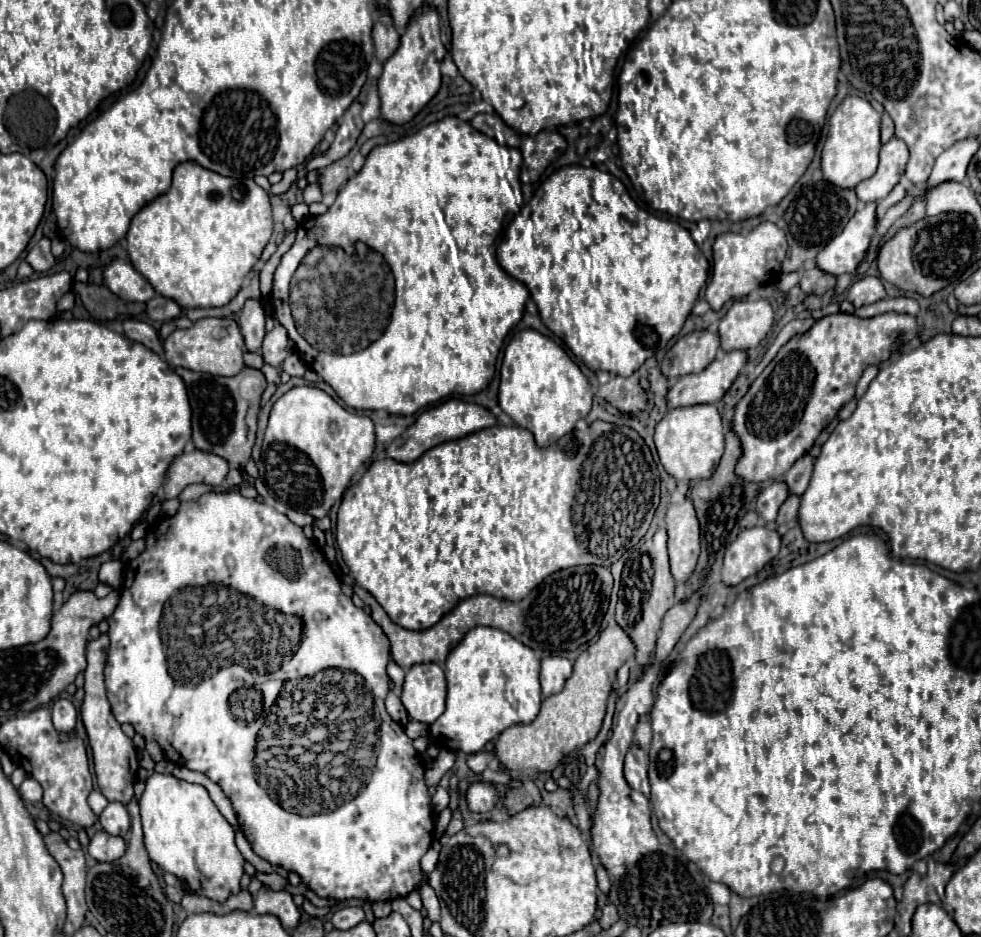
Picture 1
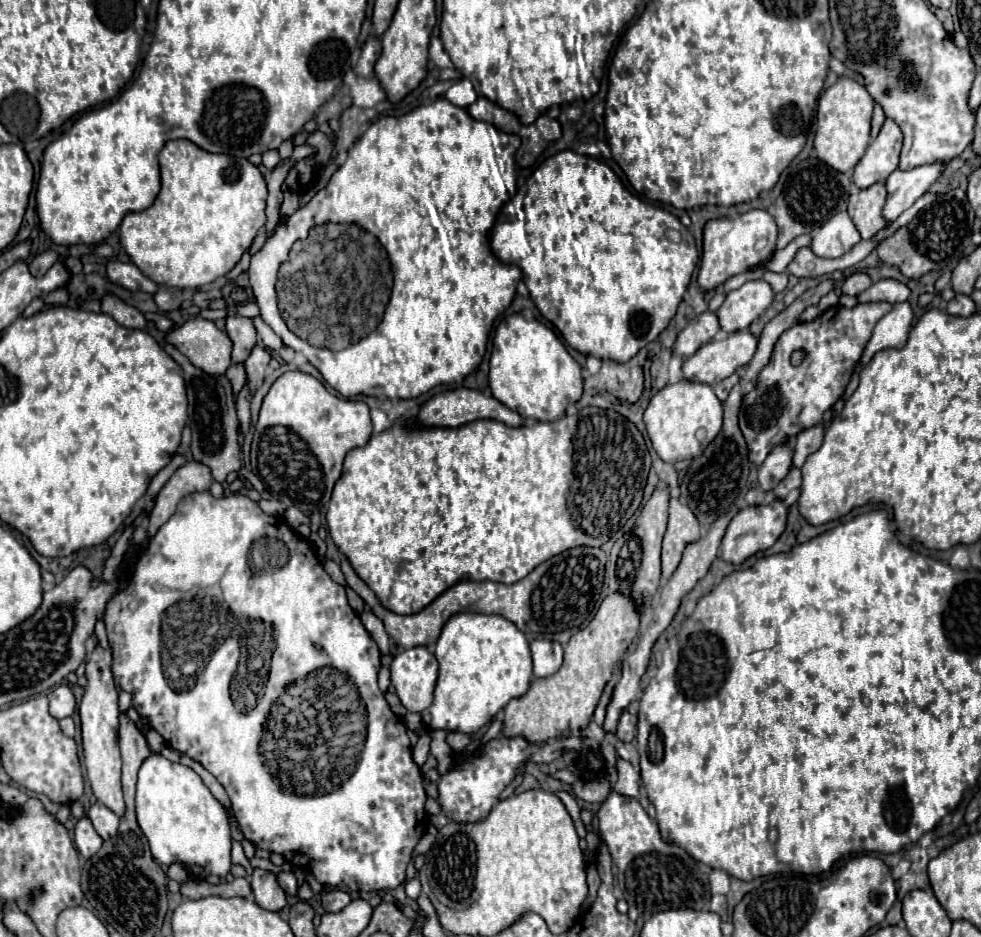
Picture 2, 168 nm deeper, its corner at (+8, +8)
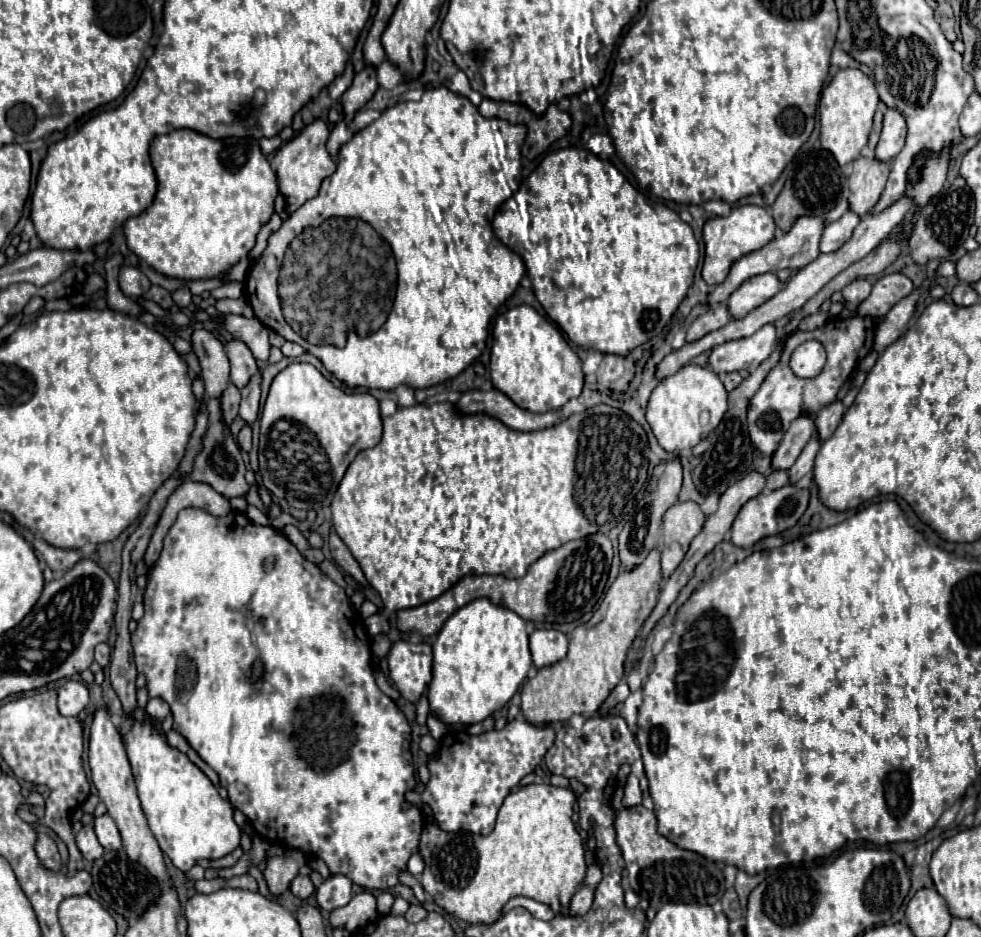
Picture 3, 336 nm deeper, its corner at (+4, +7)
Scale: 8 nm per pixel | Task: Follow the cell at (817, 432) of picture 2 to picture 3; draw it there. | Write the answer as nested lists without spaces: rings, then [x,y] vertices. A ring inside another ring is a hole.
[[[833,401],[829,405],[825,405],[825,409],[821,409],[815,417],[815,425],[817,425],[817,433],[821,437],[821,441],[829,439],[833,435],[833,431],[837,429],[841,417],[843,417],[843,403],[841,401]]]

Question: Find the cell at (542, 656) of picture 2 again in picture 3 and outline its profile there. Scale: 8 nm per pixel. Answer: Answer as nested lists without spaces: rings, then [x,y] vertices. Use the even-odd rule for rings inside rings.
[[[535,629],[529,635],[529,649],[535,667],[541,669],[567,655],[567,637],[557,629]]]

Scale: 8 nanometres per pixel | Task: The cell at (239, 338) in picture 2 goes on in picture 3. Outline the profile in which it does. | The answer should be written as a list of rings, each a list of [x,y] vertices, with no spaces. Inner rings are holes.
[[[237,339],[227,343],[225,351],[227,351],[229,363],[231,363],[231,383],[237,389],[243,389],[249,383],[249,377],[253,377],[253,373],[259,371],[257,361],[255,361],[253,353],[249,351],[249,347]]]

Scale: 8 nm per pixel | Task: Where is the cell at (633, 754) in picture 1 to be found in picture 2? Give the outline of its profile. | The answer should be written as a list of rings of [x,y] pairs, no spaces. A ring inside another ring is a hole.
[[[617,758],[617,772],[619,772],[619,780],[615,784],[615,790],[623,796],[633,796],[637,798],[639,796],[639,772],[631,766],[631,762],[623,760],[623,758]]]

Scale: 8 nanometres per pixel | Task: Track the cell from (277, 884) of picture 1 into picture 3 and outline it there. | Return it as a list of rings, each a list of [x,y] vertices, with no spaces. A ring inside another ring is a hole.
[[[297,875],[293,881],[291,881],[291,893],[299,899],[307,899],[311,893],[315,891],[311,879],[307,875]]]

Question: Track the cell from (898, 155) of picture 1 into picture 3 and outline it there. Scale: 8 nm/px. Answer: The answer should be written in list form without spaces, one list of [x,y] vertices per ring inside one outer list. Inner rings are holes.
[[[887,109],[883,117],[883,131],[875,157],[881,161],[891,161],[903,149],[905,135],[907,135],[905,117],[897,109]]]

